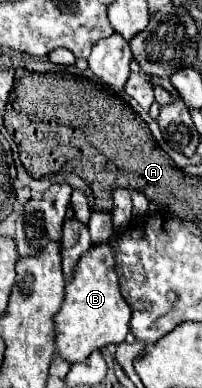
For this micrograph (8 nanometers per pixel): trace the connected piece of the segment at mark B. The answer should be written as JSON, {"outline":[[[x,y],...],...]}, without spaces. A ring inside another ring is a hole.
{"outline":[[[95,244],[85,252],[73,272],[73,280],[65,286],[65,300],[55,316],[57,354],[65,360],[83,362],[93,350],[107,344],[121,344],[129,332],[131,306],[121,294],[115,272],[115,250],[111,244]]]}

